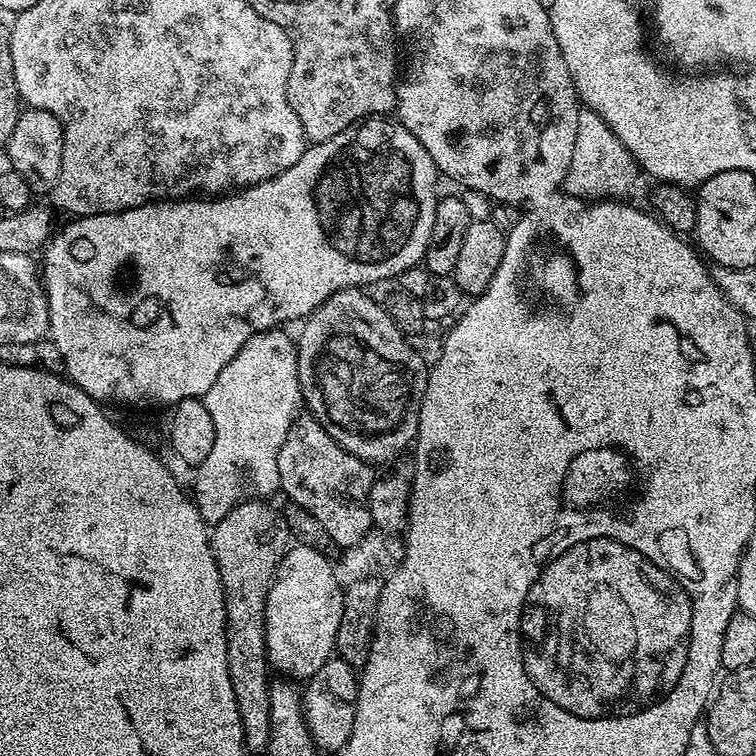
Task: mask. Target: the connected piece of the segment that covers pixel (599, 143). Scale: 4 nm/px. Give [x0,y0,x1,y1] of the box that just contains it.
[564,110,641,200]

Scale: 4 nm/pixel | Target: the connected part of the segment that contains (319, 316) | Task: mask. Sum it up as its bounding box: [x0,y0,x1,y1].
[296,288,430,466]

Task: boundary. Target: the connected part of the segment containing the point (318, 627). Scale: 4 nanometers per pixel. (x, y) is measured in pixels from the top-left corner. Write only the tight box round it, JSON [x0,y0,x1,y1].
[264,543,344,682]

